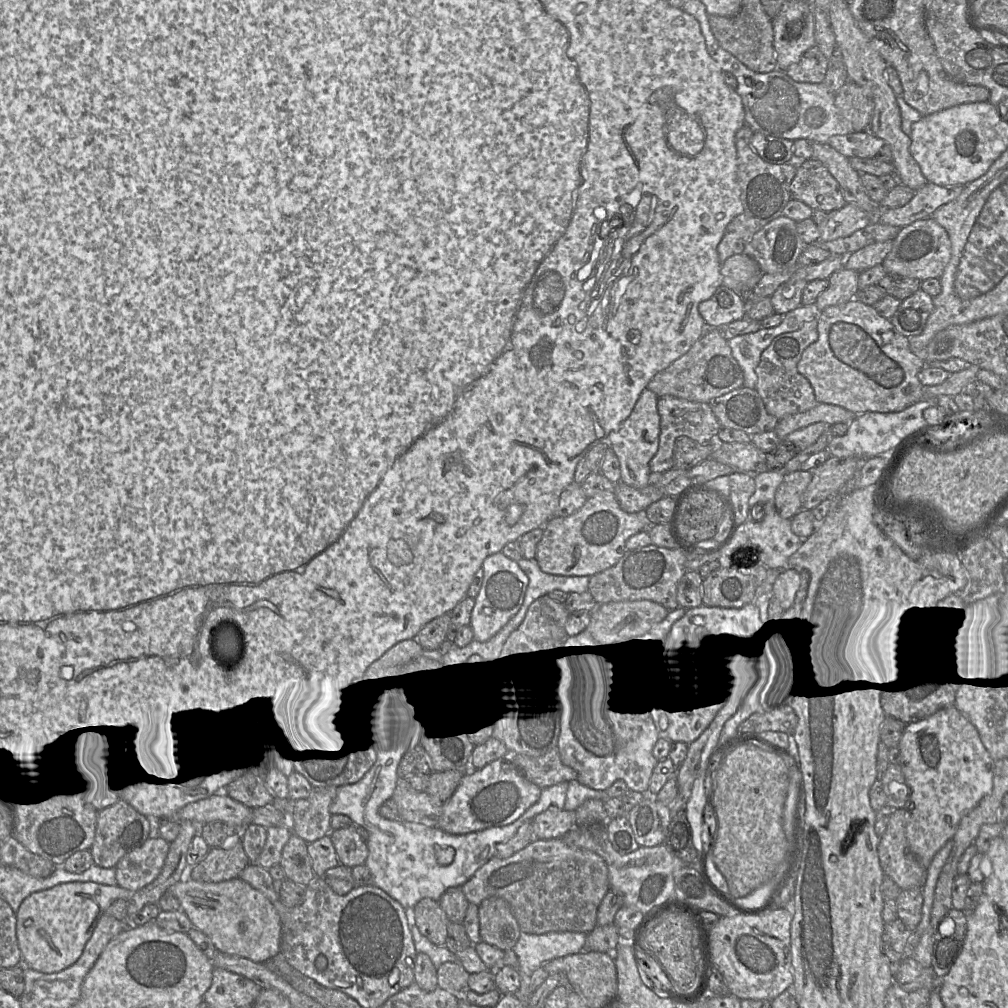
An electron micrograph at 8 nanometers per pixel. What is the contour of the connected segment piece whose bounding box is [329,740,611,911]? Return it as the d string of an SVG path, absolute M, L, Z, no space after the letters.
M412 740L394 750L378 751L370 770L358 782L339 787L337 796L329 808L331 814L346 815L355 825L367 830L368 857L365 865L372 874L372 885L398 901L405 911L414 908L423 898L439 901L448 888L461 887L494 856L497 844L509 840L523 823L532 821L550 806L575 811L588 799L605 802L611 798L605 790L592 789L577 780L561 782L543 788L538 801L514 822L461 835L446 833L438 827L385 819L380 816L379 808L395 791L402 756L415 746L418 746L417 740Z

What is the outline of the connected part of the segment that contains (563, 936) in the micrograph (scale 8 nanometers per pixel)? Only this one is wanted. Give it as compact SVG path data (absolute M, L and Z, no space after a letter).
M521 932L512 949L519 961L520 987L516 995L528 1004L533 993L530 992L532 973L548 961L581 952L587 934L583 932L549 932L545 934Z

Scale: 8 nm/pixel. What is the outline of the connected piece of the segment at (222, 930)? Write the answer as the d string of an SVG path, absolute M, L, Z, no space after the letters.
M239 877L217 883L178 881L168 890L180 902L193 927L207 935L222 953L266 963L280 953L281 919L263 893Z

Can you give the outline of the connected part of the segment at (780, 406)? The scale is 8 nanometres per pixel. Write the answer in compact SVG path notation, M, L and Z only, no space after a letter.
M813 319L797 331L783 333L774 338L761 354L760 363L756 367L756 390L767 412L778 420L805 412L818 404L811 384L797 369L803 352L818 339L818 335L818 320Z

